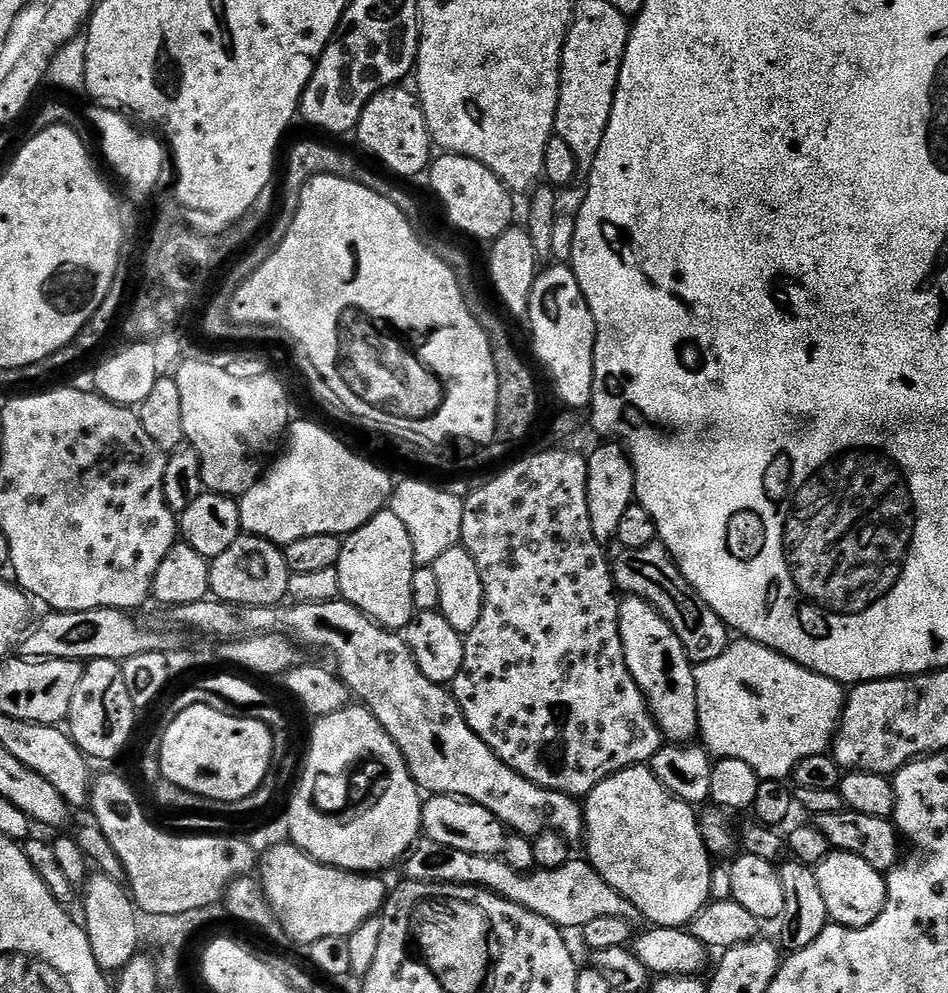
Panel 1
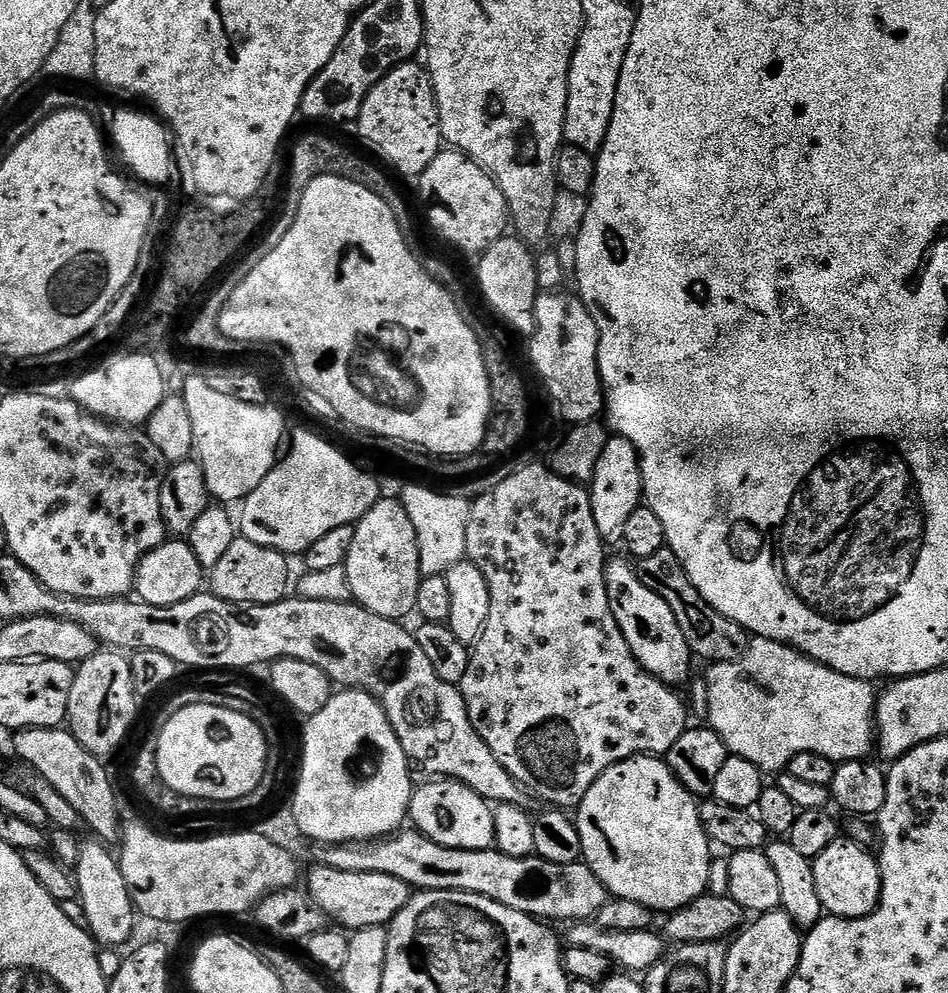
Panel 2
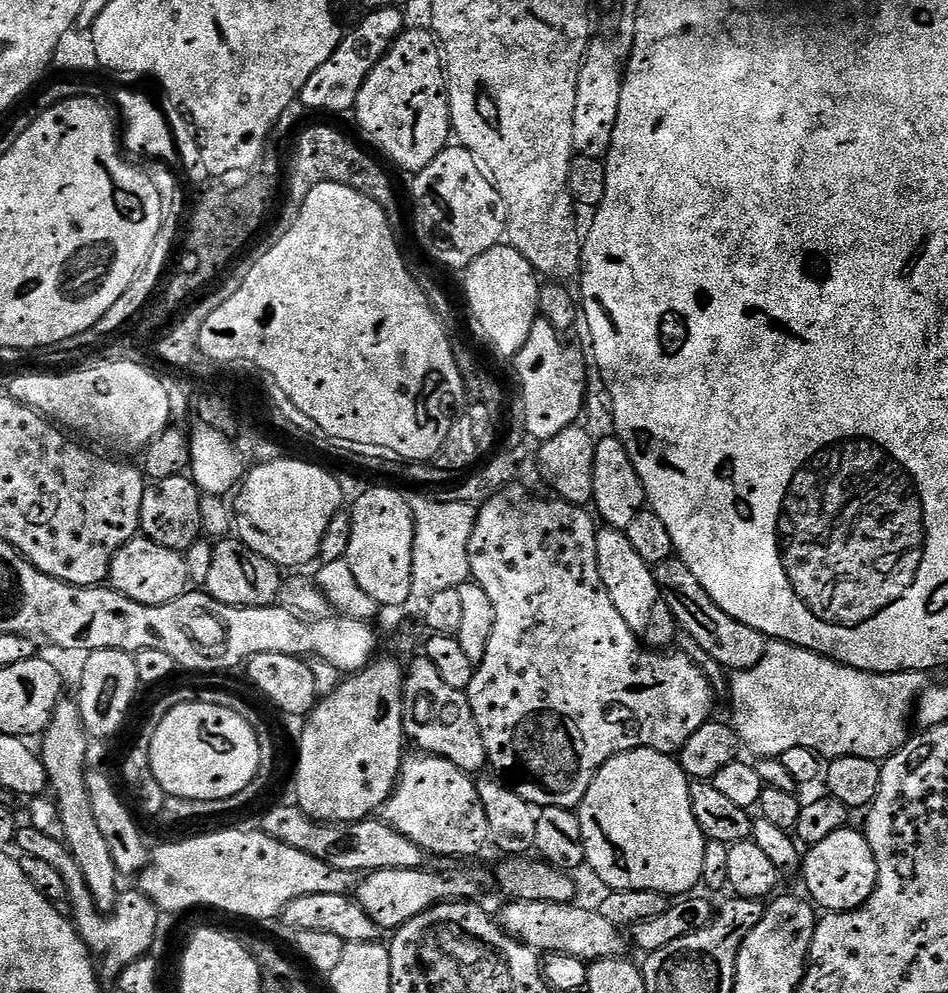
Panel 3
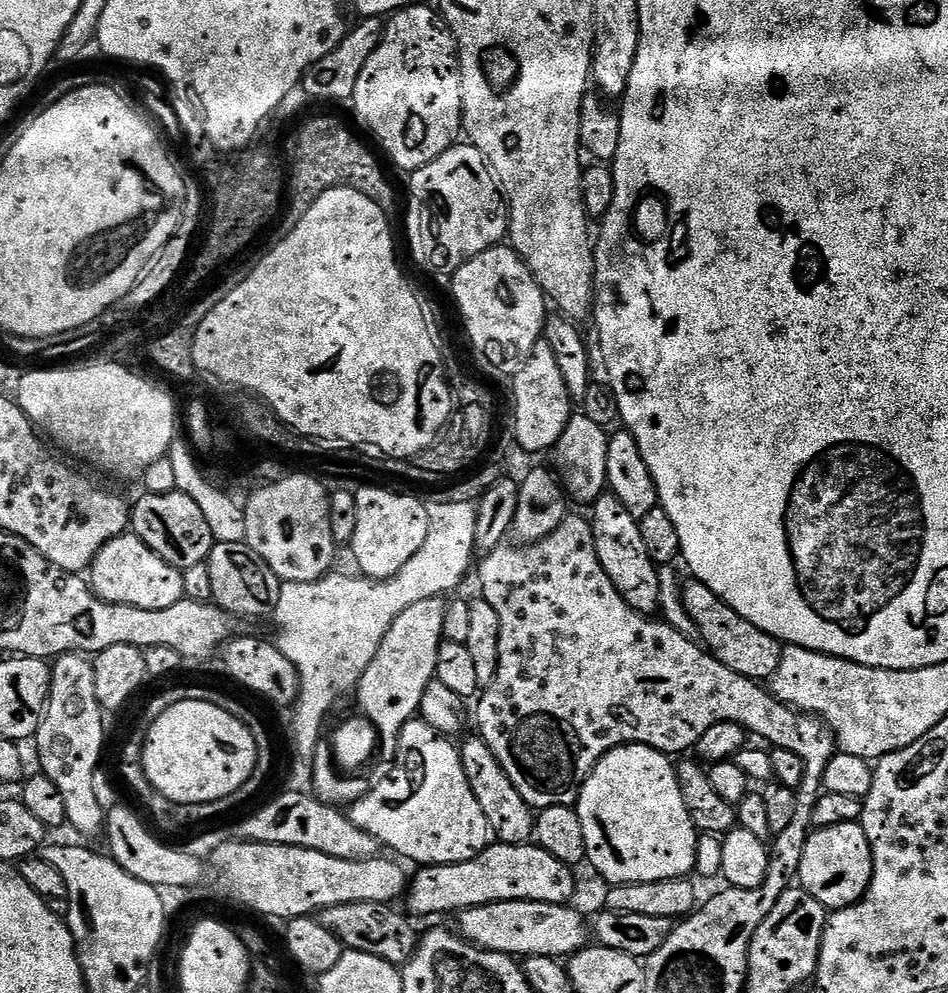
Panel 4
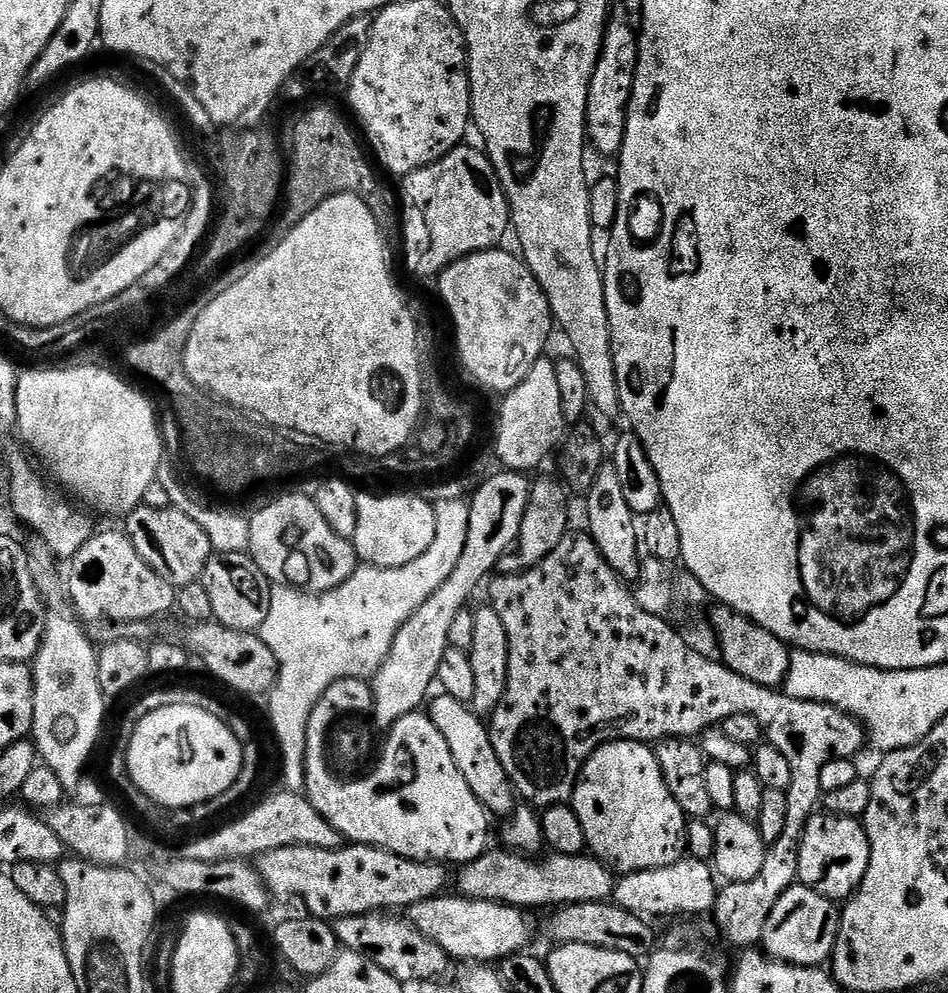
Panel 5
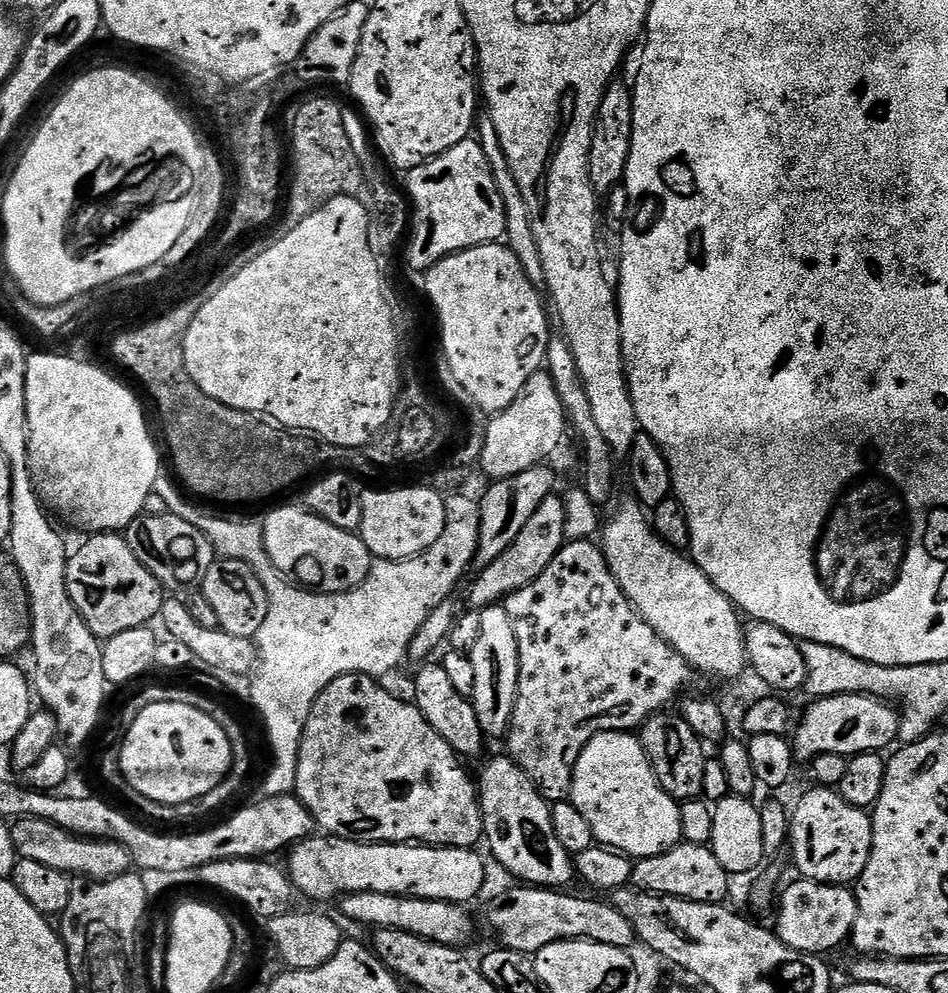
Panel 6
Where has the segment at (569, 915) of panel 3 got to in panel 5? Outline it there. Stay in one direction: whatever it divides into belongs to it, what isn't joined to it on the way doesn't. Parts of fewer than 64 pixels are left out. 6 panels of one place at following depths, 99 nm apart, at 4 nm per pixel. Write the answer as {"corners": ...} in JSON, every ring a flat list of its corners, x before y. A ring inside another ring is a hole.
{"corners":[[441,894,433,900,423,900,407,909,406,919,426,938,438,942,442,950,453,961,476,960,477,965,488,966,505,960,516,952,529,947,536,928,527,911,498,900,472,900,459,894]]}

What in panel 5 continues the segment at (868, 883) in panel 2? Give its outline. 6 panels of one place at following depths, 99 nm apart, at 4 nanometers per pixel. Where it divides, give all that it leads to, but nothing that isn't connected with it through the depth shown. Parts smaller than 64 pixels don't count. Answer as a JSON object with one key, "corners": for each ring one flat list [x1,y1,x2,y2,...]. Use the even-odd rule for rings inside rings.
{"corners":[[817,814,804,828,800,843,799,883,818,894,837,902,844,902,855,893,864,880,870,862,871,842,866,838,864,825,850,816]]}

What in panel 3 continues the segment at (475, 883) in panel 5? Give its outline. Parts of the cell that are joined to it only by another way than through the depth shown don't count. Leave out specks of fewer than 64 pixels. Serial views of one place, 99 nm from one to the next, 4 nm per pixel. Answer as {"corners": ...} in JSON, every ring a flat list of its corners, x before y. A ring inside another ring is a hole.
{"corners":[[424,868,414,870,382,870,367,873,357,883,354,898,374,918,374,922,382,930,401,928,410,918,418,918,435,904,468,902,473,899,476,884,468,876,439,876,436,872,428,872]]}

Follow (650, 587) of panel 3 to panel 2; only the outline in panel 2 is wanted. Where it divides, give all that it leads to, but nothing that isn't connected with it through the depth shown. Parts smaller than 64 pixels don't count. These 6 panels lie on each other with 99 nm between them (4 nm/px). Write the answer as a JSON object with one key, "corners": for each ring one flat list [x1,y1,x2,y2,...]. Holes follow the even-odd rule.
{"corners":[[609,559,604,566,604,585,612,616,637,662,662,683,681,686,692,672,692,647,686,642,686,634,682,634,682,626,678,626,678,618,674,618,674,610,670,610,670,606,666,606,665,600,658,598,654,590,642,586,633,561,623,559]]}

